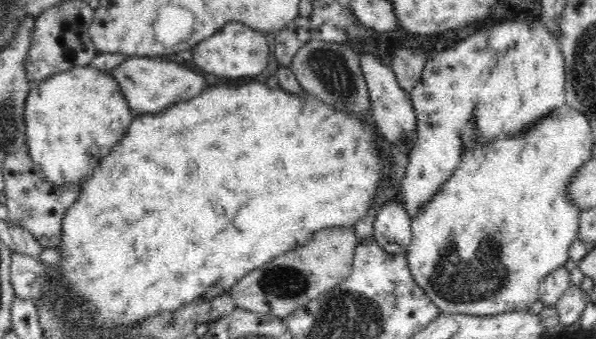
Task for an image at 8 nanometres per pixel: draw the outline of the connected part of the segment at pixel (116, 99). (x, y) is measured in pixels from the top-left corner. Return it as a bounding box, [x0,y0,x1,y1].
[25,64,135,184]

